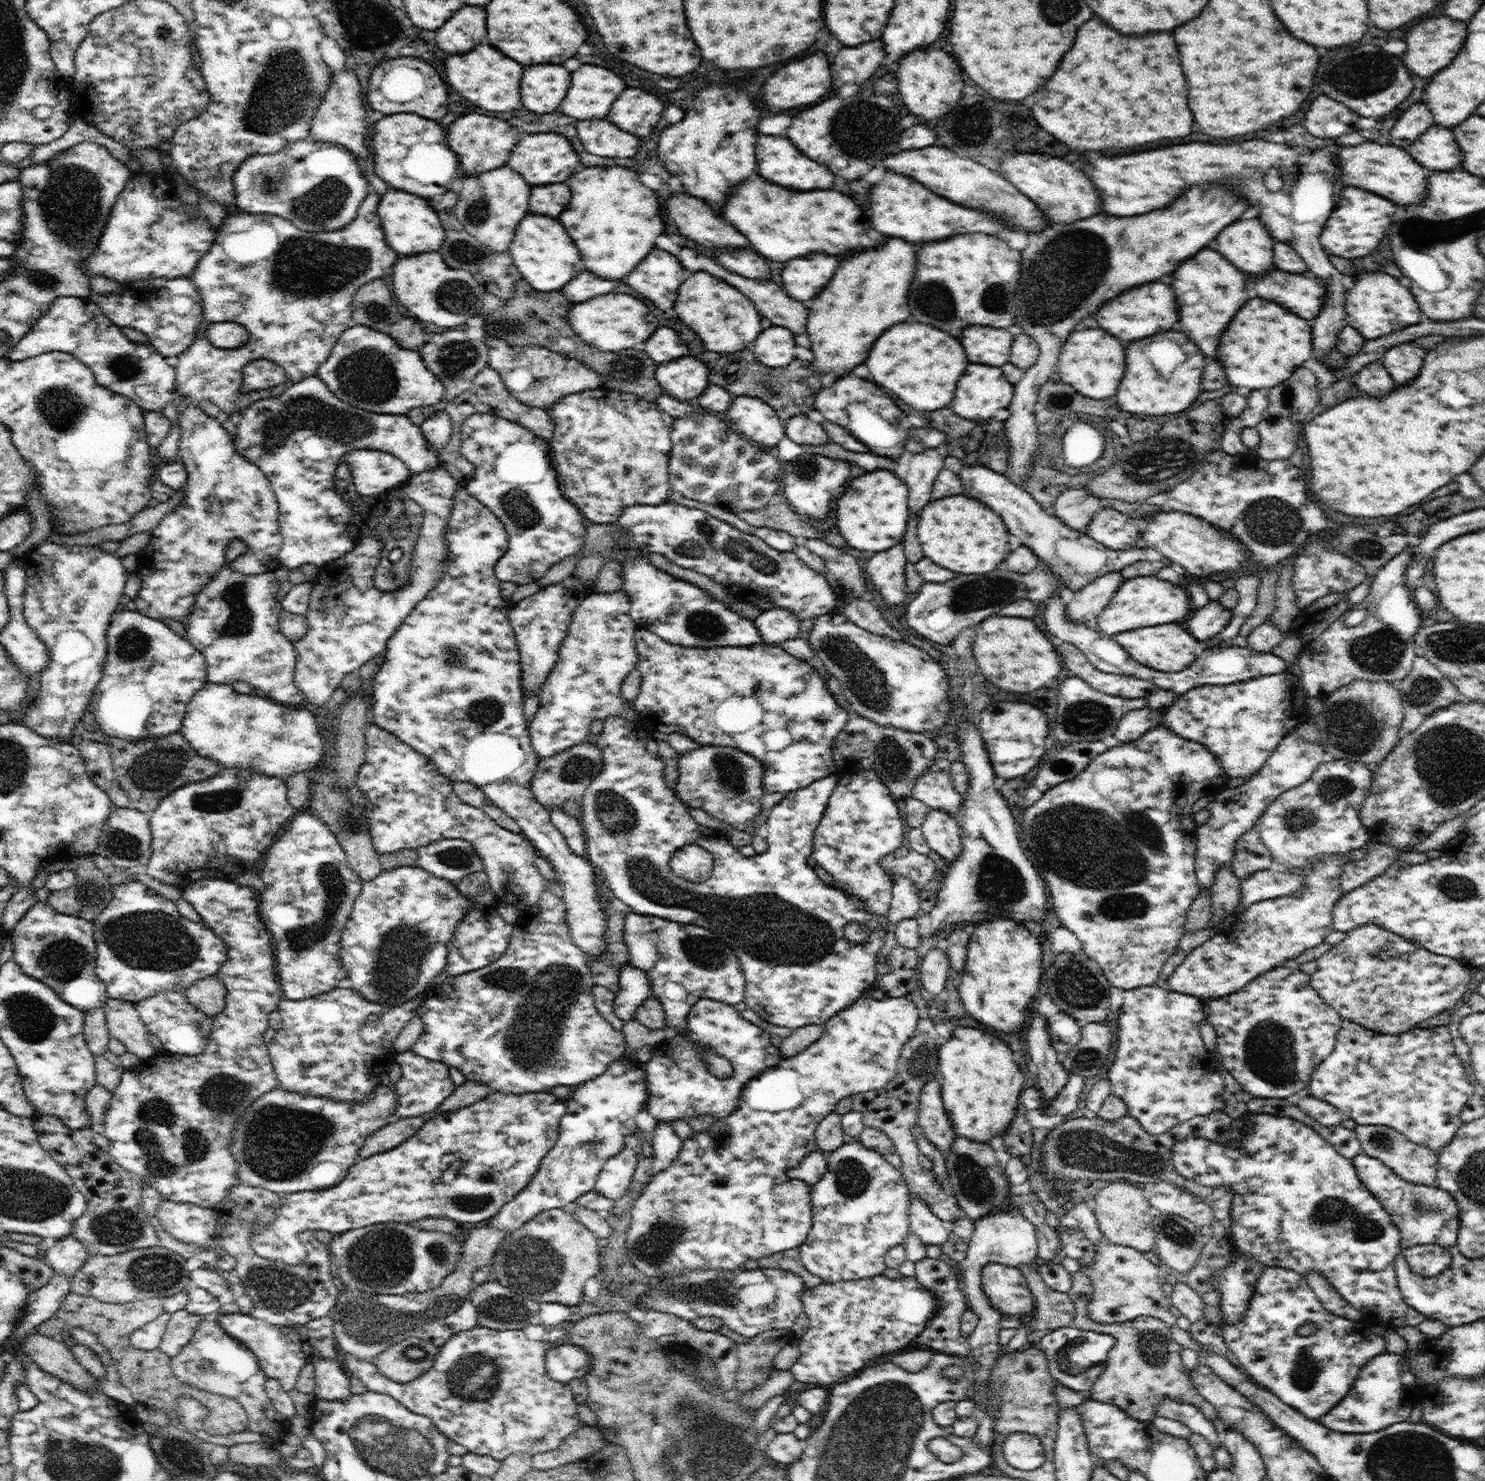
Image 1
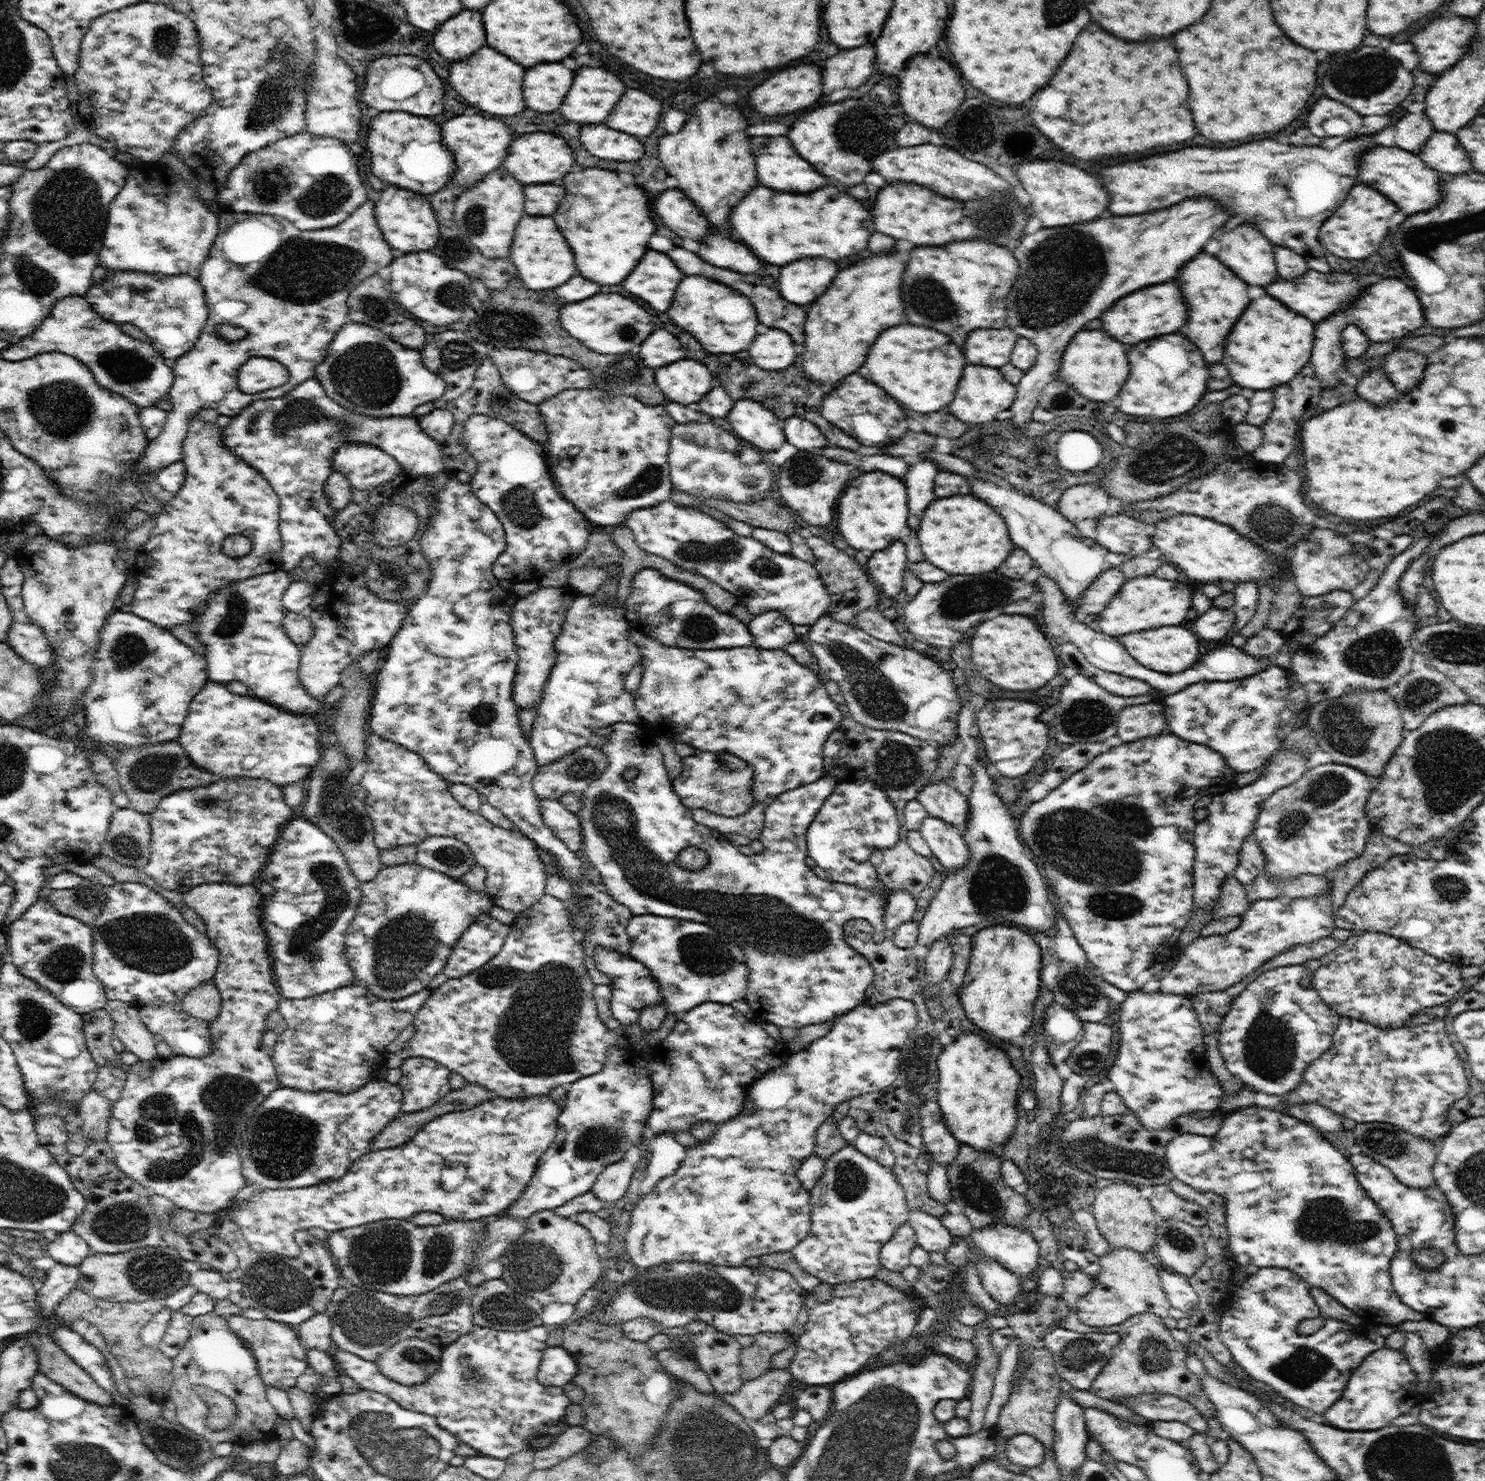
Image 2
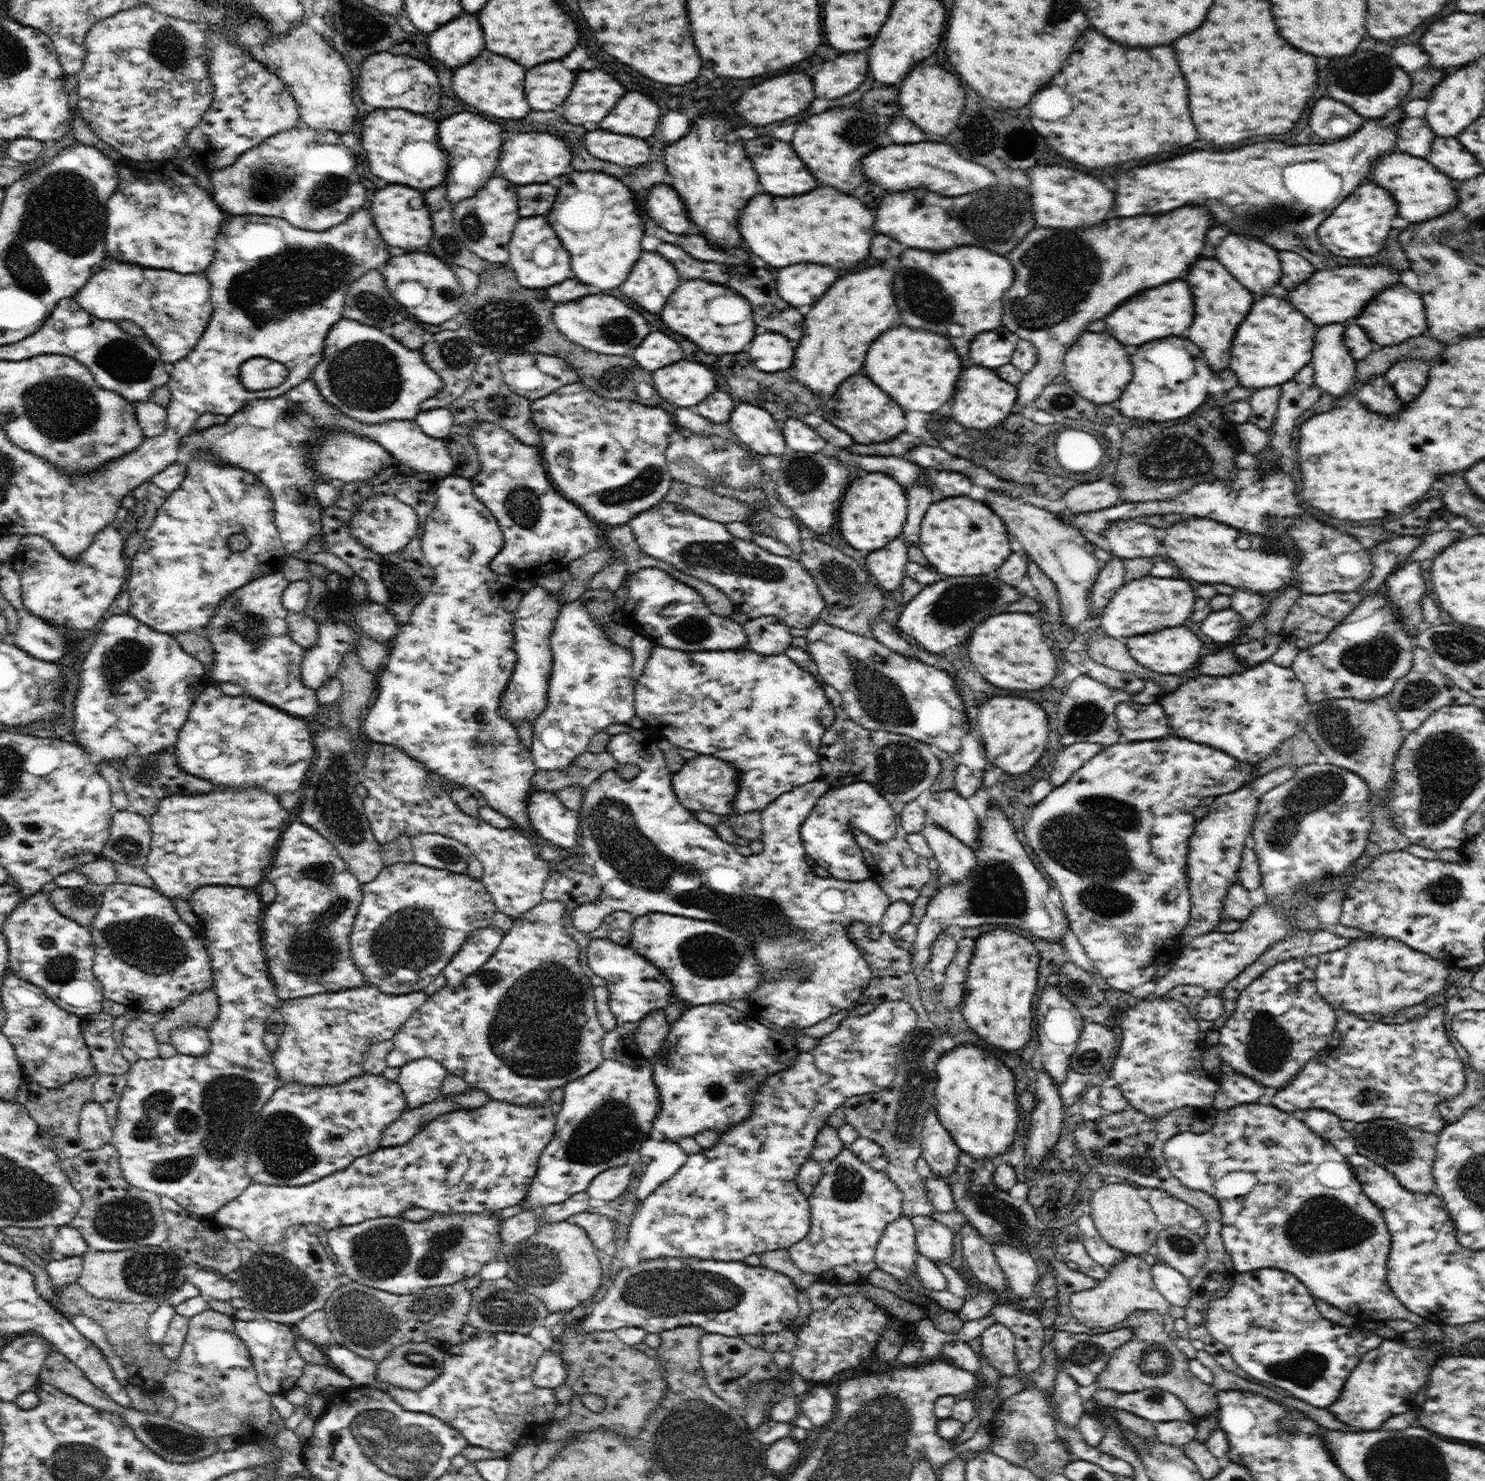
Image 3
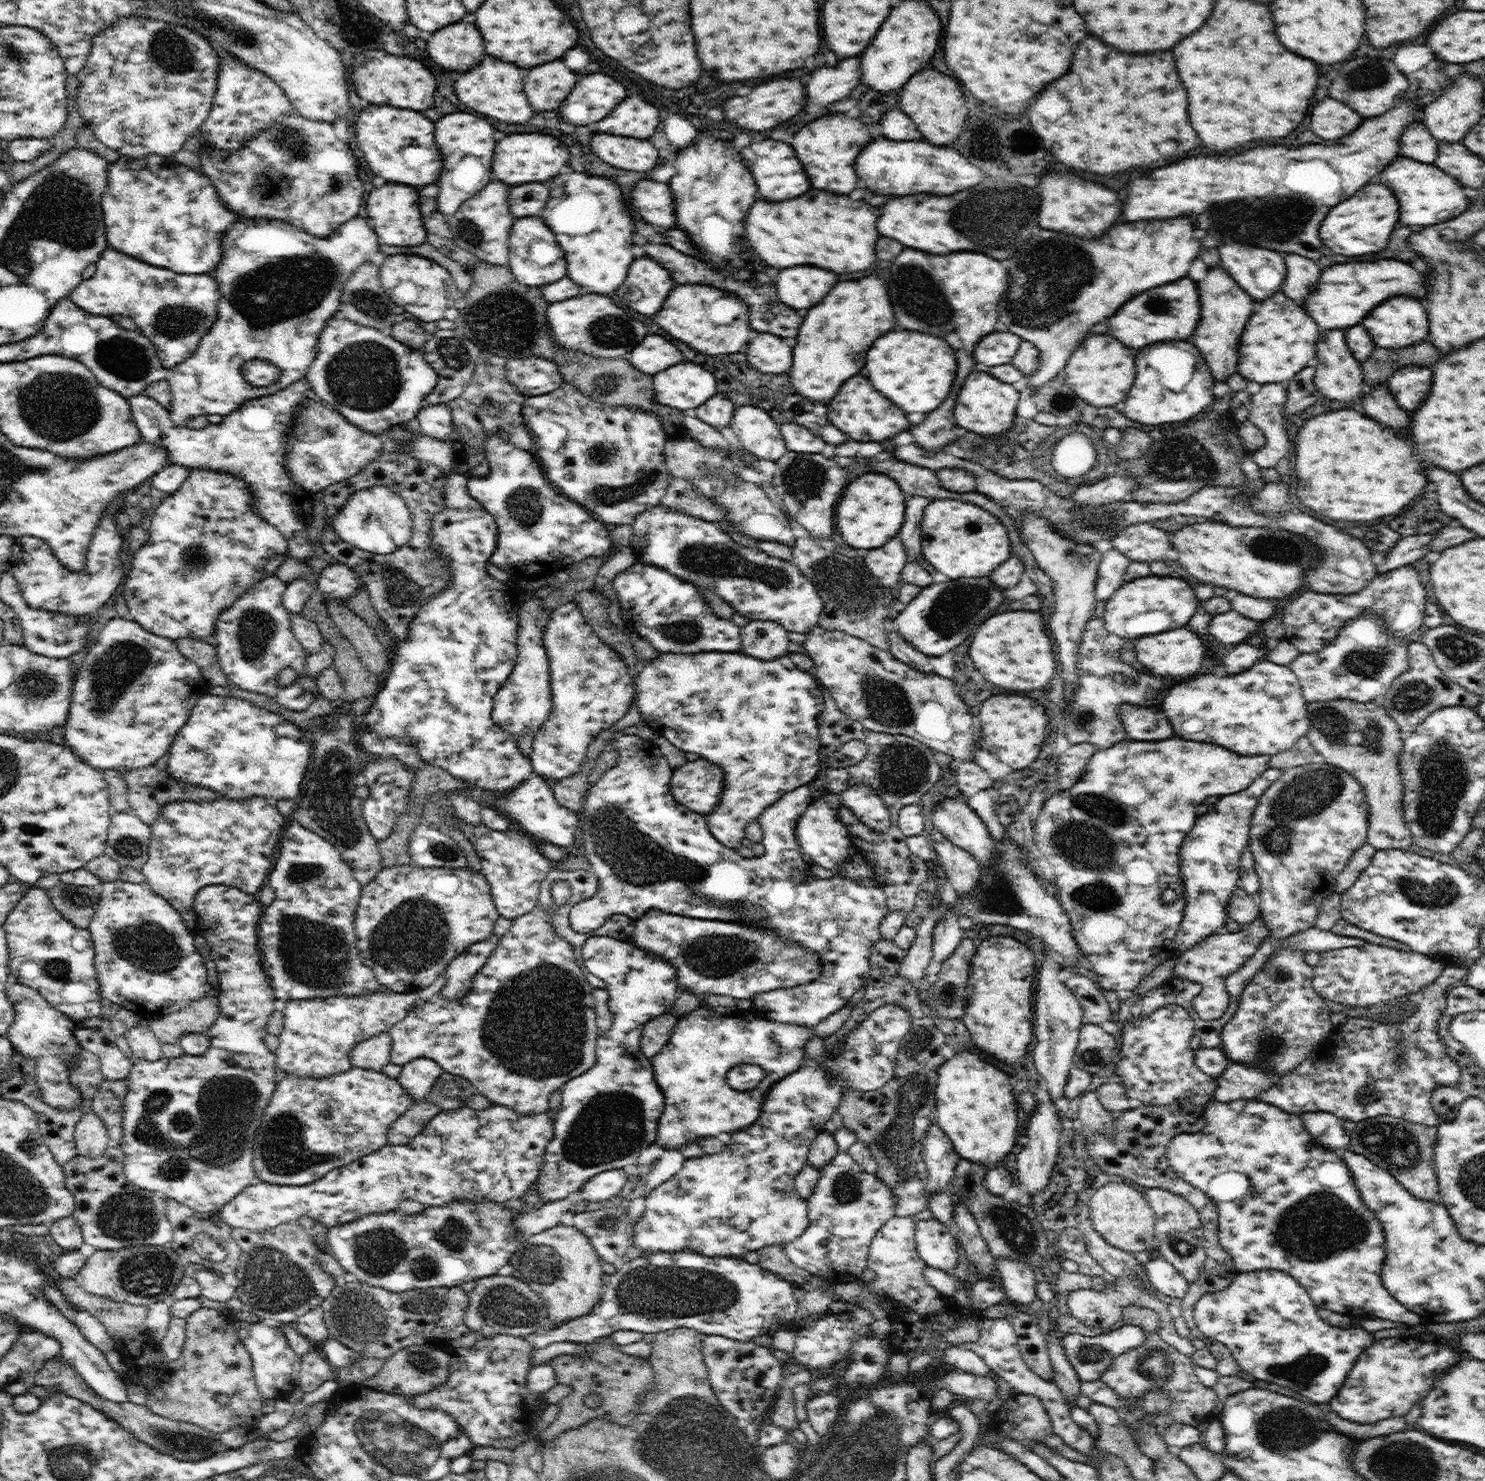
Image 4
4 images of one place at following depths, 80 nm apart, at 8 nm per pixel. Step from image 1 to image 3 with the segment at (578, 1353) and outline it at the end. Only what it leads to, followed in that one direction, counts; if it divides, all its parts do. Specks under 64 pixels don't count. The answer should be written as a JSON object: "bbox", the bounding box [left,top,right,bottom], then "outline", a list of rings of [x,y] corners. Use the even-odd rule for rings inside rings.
{"bbox":[531,1350,568,1388],"outline":[[[545,1350],[536,1364],[531,1380],[536,1388],[550,1388],[564,1384],[568,1368],[562,1360],[562,1351]]]}

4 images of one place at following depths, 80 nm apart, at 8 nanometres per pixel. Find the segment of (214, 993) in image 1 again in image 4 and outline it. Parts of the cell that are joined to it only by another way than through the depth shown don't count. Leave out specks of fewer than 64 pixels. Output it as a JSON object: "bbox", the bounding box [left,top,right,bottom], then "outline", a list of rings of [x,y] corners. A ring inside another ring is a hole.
{"bbox":[150,994,219,1044],"outline":[[[208,994],[189,1002],[183,1010],[158,1018],[150,1028],[162,1043],[174,1044],[184,1033],[208,1033],[219,1016],[219,1000]]]}

